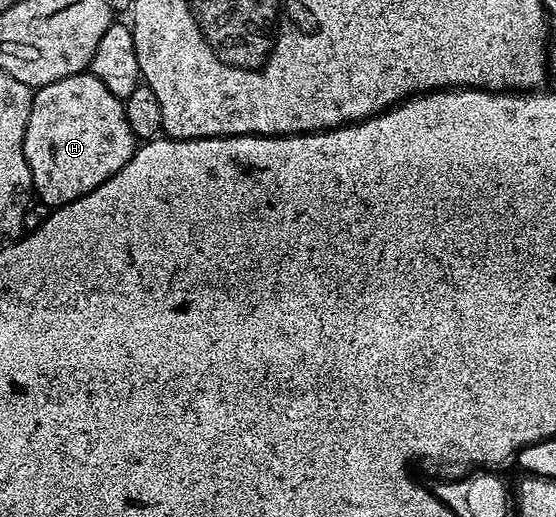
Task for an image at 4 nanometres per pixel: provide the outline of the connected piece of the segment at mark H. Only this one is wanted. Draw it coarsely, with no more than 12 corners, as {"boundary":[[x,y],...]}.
{"boundary":[[84,72],[38,87],[26,125],[34,195],[130,164],[124,101]]}

